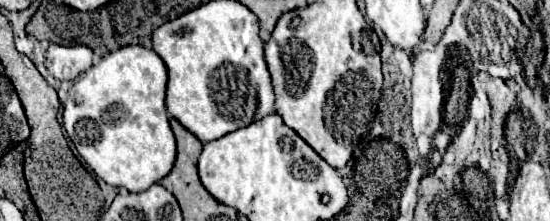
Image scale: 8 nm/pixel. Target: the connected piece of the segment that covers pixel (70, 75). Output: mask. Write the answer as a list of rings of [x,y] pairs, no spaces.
[[[51,43],[47,49],[45,67],[55,79],[75,79],[93,65],[93,51],[87,45],[63,47]]]

